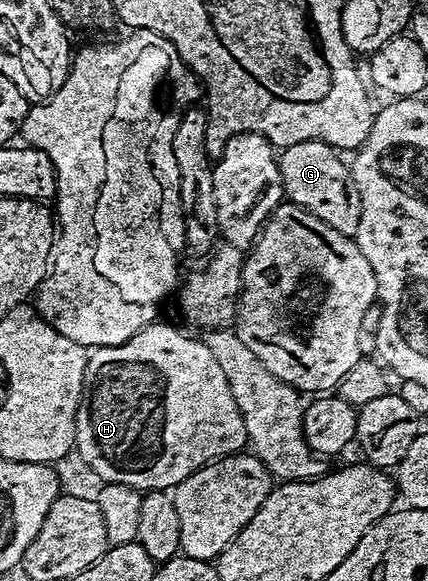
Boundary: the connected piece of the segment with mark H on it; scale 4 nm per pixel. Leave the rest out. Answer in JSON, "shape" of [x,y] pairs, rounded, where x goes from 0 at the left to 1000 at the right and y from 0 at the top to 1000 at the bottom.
{"shape":[[[364,552],[334,570],[322,570],[301,587],[262,597],[227,597],[206,609],[199,656],[194,657],[194,687],[185,692],[185,709],[175,713],[175,766],[201,799],[231,814],[243,831],[280,831],[315,838],[336,849],[346,845],[390,845],[407,842],[432,821],[453,811],[465,811],[488,797],[519,790],[526,783],[565,778],[579,768],[577,740],[568,730],[563,711],[549,695],[544,676],[537,675],[535,657],[516,639],[507,616],[486,601],[472,582],[453,583],[409,563],[397,563],[383,552]]]}

